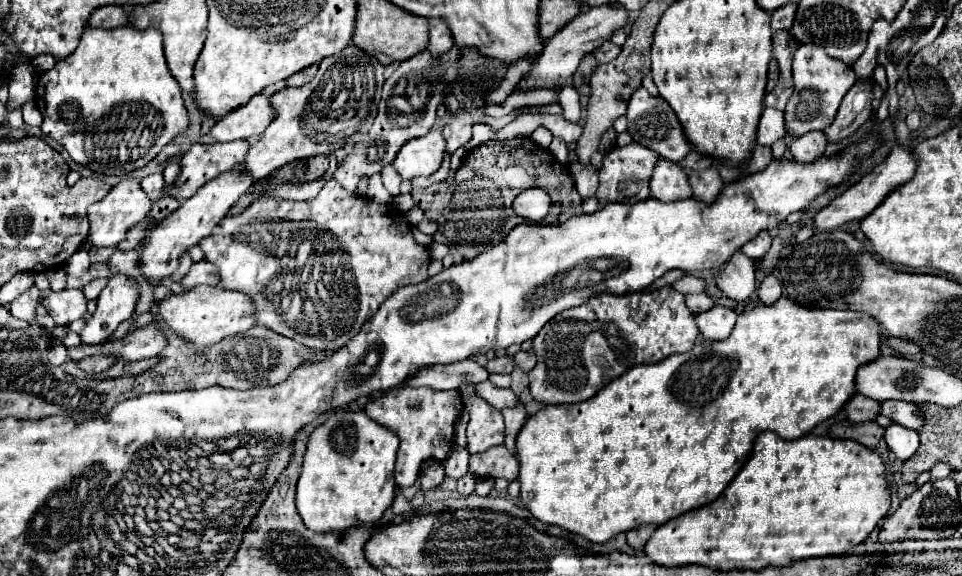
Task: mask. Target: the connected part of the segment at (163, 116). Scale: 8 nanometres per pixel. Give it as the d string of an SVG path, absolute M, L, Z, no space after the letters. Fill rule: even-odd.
M86 26L78 48L70 56L60 58L52 70L38 76L34 102L44 114L42 132L60 142L76 164L102 174L120 176L146 166L168 142L188 130L188 110L178 82L174 82L166 66L162 32L158 30L136 30L134 26L102 30ZM76 120L82 120L80 130L76 130Z

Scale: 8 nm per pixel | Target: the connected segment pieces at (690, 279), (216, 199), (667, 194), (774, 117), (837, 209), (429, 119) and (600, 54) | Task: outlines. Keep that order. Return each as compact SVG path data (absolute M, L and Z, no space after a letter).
M686 274L682 280L674 282L672 284L678 292L684 292L684 294L704 294L706 292L706 282L702 278L696 278L696 276L690 276Z
M240 168L240 170L228 170L226 174L220 174L218 178L212 178L210 182L206 182L206 186L202 186L194 198L188 198L182 202L182 206L172 212L170 216L166 216L158 230L154 230L154 234L150 236L150 242L146 242L144 246L144 252L140 256L140 262L142 262L142 272L148 276L150 284L156 284L160 278L164 276L170 276L176 266L178 266L178 258L180 254L198 244L202 238L206 238L212 228L226 216L226 212L232 208L232 204L244 196L252 186L254 186L254 178L248 170Z
M658 158L650 178L650 192L654 194L654 198L672 202L674 198L690 198L692 188L684 170L678 164L666 158Z
M764 108L760 122L758 122L758 132L756 132L756 144L762 146L772 146L776 140L784 138L786 128L784 128L784 112L774 110L774 108Z
M896 146L896 148L890 152L890 156L888 156L882 164L878 164L878 166L872 170L872 174L868 174L868 176L864 176L860 182L848 186L848 190L846 190L844 194L836 196L826 208L822 208L822 210L814 216L812 228L814 228L814 230L820 230L820 232L822 232L822 230L836 230L836 228L840 228L842 224L848 224L848 222L854 222L854 220L862 220L866 214L870 214L870 210L874 210L874 206L878 206L878 202L880 202L882 198L886 198L886 194L888 194L890 190L894 190L894 186L900 186L900 184L908 182L908 180L912 178L912 174L914 174L914 158L912 158L910 150L906 150L906 148L902 148L902 146Z
M452 46L448 52L432 56L428 50L400 62L398 70L384 82L380 110L376 114L376 120L370 128L370 132L354 146L354 150L348 154L346 162L338 166L334 172L334 178L346 188L354 190L360 176L372 176L380 172L384 166L388 166L394 160L394 154L400 150L402 142L410 138L424 136L436 122L436 110L446 100L446 88L456 84L458 76L458 64L460 64L462 48Z
M606 40L606 42L604 42L602 46L598 46L592 54L594 54L594 58L596 58L600 64L604 64L604 62L610 62L612 58L616 58L618 52L620 52L620 46L616 46L616 44L612 44L610 40Z

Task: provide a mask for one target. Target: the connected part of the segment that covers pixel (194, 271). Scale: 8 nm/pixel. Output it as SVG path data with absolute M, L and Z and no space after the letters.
M194 262L190 272L180 280L180 284L184 288L190 286L198 286L198 284L206 284L206 286L214 286L218 282L218 274L214 270L214 266L208 266L208 262Z

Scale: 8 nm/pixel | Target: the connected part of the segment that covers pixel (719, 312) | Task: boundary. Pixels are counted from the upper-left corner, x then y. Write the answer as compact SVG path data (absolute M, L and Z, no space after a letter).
M714 306L708 312L702 312L696 316L696 324L700 328L700 334L704 336L704 340L710 342L718 342L718 340L726 340L736 324L736 312L726 308L726 306Z

